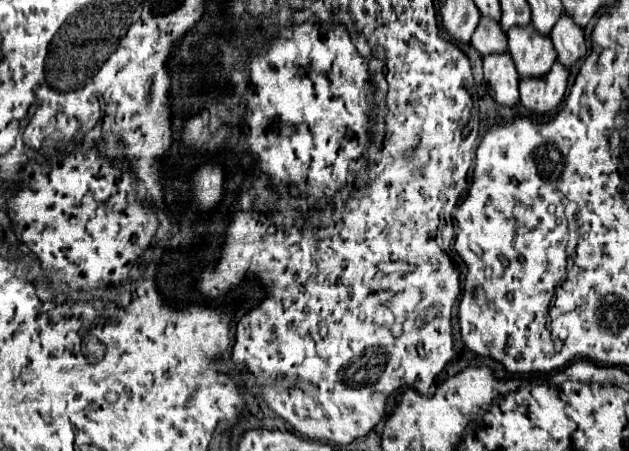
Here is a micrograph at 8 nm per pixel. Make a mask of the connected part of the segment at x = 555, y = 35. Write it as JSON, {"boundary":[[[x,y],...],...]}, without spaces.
{"boundary":[[[562,16],[550,32],[550,40],[558,52],[558,62],[564,68],[572,68],[582,56],[586,56],[586,40],[582,28],[576,28],[568,16]]]}

